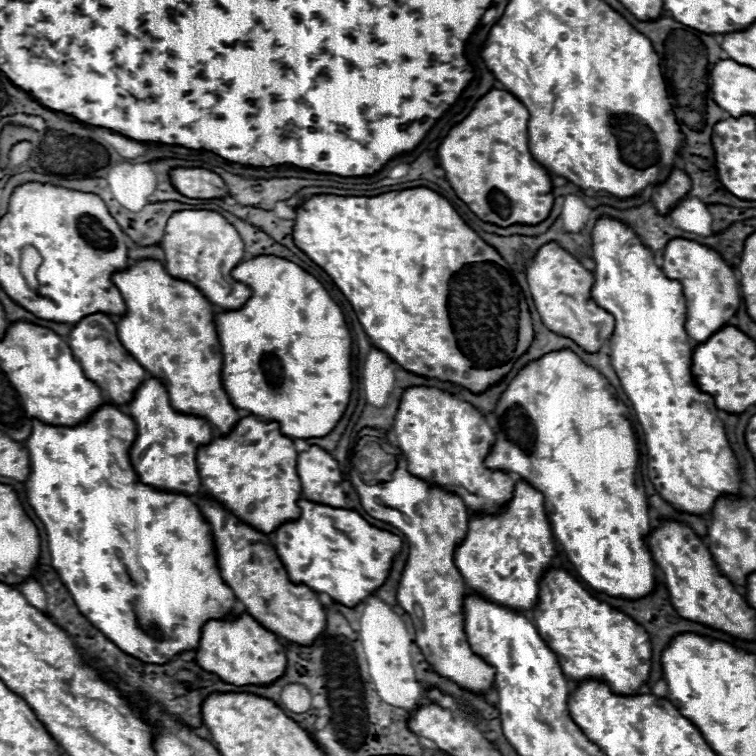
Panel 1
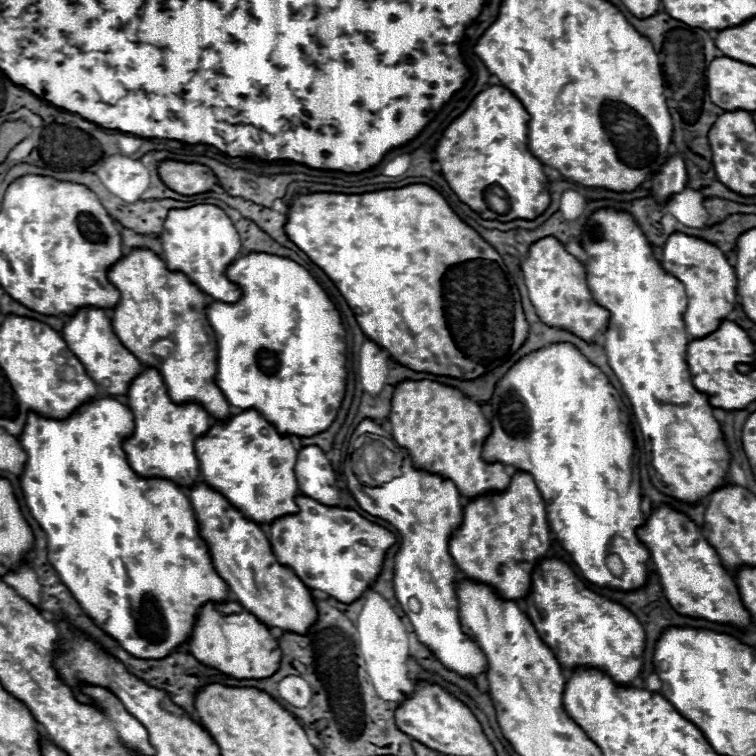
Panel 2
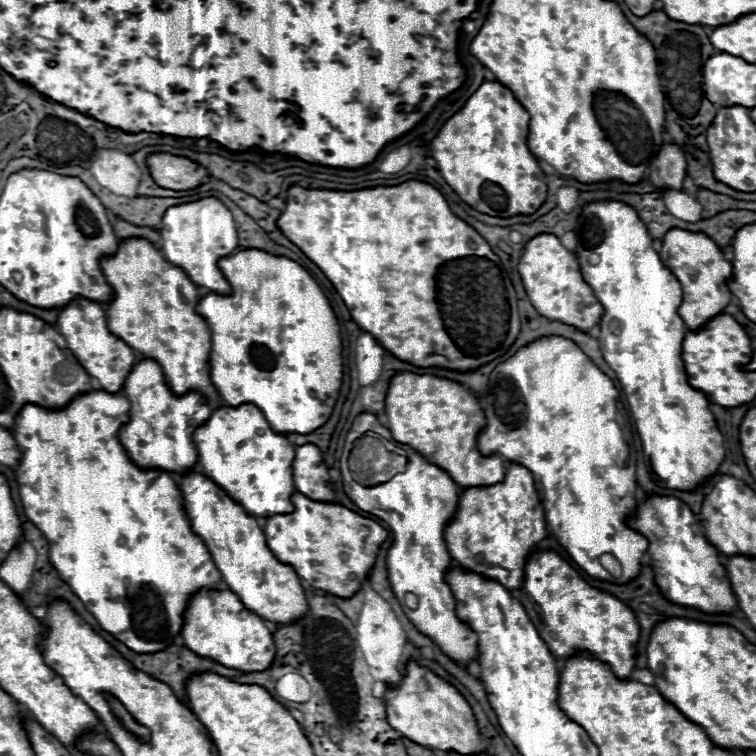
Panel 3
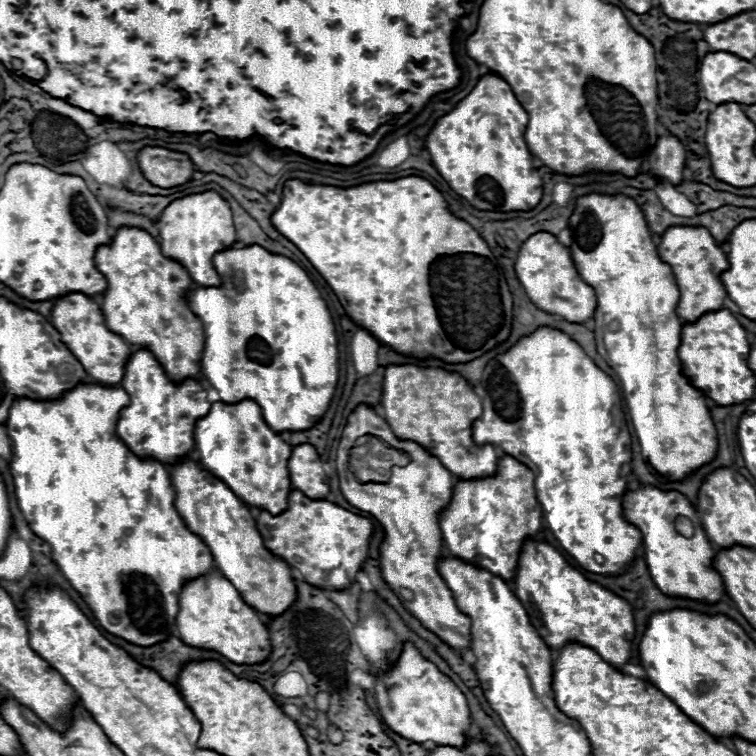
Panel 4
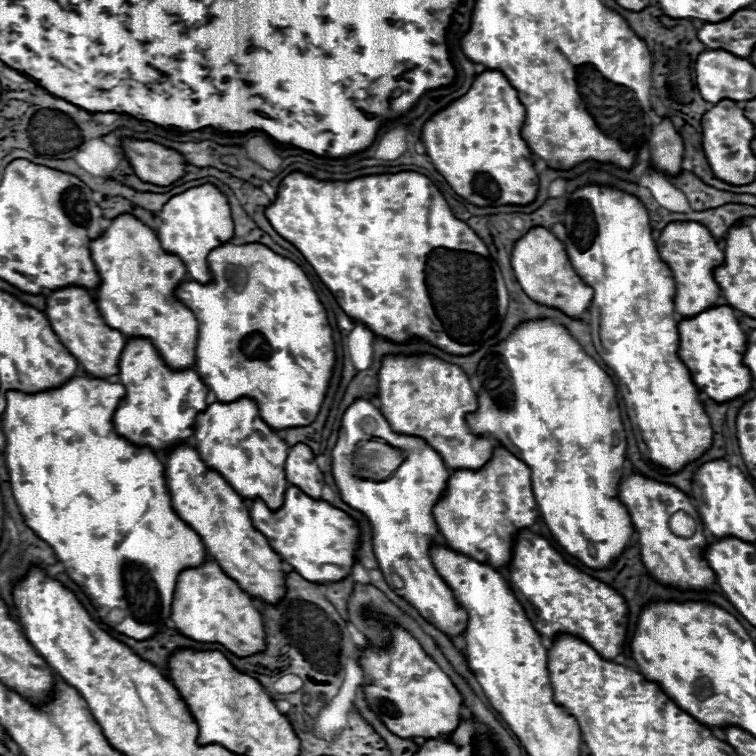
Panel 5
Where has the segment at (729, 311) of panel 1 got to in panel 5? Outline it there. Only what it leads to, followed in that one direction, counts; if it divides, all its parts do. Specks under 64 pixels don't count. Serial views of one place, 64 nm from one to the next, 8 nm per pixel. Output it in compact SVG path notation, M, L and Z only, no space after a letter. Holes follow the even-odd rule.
M670 222L656 240L660 258L670 266L676 282L676 312L684 318L692 318L708 308L716 306L716 300L722 296L720 286L714 280L714 270L724 266L724 252L718 248L716 238L710 230L698 222Z

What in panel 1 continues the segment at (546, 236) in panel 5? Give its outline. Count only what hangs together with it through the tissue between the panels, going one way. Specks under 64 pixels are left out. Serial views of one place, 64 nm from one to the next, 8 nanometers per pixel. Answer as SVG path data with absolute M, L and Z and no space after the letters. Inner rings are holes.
M548 242L536 252L532 264L526 268L526 280L542 322L554 334L574 340L590 354L596 354L610 340L614 332L614 316L602 310L592 298L594 274L556 242Z

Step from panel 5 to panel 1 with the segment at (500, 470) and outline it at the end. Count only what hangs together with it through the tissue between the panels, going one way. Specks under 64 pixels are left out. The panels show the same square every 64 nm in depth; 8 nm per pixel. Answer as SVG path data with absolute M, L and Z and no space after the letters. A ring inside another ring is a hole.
M518 482L514 498L502 514L470 514L468 534L456 548L454 560L472 592L498 606L506 606L516 612L528 612L538 600L540 578L554 564L554 556L556 548L552 540L552 528L544 512L544 498L530 484Z

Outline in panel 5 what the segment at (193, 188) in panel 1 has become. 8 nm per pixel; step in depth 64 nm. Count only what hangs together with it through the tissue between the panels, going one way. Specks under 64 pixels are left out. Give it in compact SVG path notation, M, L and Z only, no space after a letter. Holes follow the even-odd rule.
M124 140L126 158L140 180L168 186L186 174L186 158L162 144L150 140Z

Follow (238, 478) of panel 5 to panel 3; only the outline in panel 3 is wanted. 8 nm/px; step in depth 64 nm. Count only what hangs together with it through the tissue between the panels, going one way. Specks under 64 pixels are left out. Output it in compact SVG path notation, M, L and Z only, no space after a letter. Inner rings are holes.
M252 406L216 408L210 420L194 432L200 472L214 480L234 502L238 502L250 516L276 516L294 510L292 494L296 492L292 480L294 446L274 432L264 420L264 414Z

